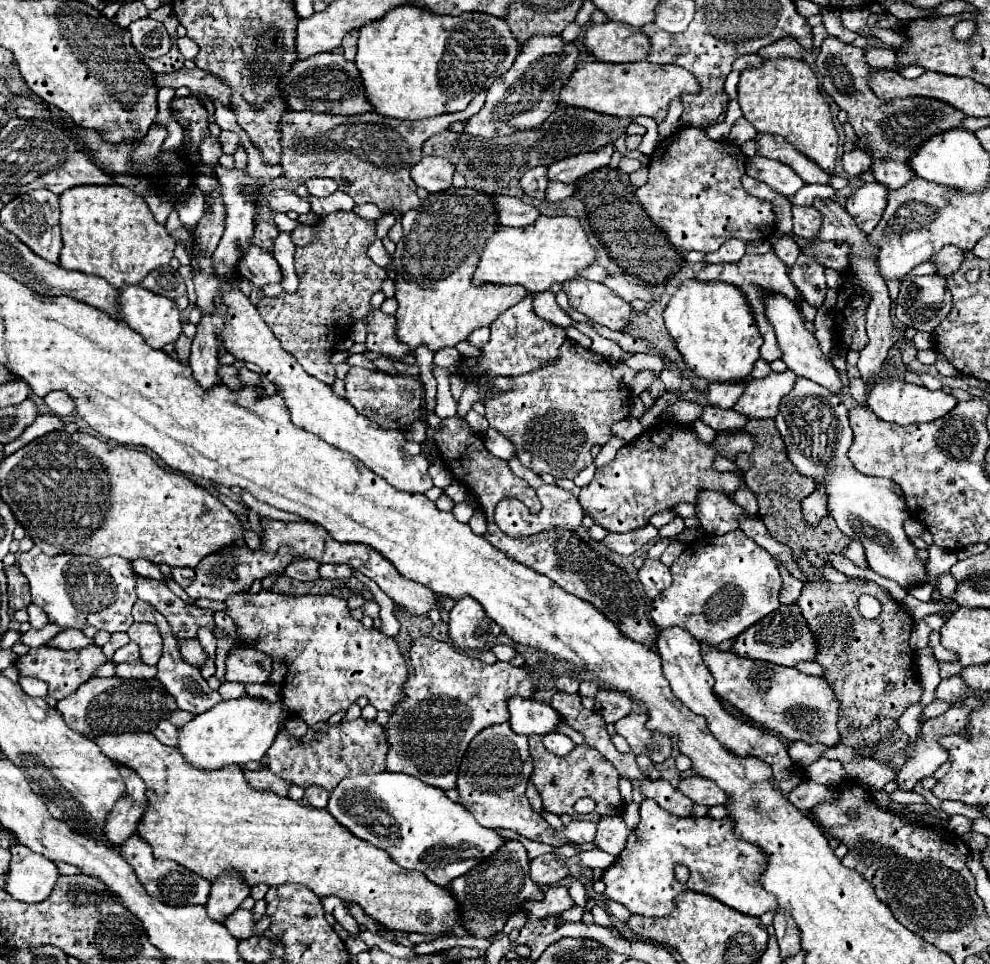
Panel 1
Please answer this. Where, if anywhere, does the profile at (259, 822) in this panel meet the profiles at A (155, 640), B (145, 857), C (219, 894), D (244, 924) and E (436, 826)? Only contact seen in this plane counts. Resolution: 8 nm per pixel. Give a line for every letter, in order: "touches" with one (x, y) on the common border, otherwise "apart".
A: apart
B: touches (172, 860)
C: touches (235, 873)
D: apart
E: touches (383, 850)

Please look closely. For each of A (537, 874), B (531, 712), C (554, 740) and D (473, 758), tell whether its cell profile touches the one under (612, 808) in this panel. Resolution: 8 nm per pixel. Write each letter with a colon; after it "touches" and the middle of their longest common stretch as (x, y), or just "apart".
A: apart
B: touches (536, 734)
C: touches (551, 752)
D: touches (531, 757)

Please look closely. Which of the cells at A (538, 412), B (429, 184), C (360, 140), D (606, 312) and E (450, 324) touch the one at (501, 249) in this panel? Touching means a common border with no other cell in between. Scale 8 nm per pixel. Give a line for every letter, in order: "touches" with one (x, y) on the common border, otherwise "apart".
A: apart
B: apart
C: apart
D: touches (570, 279)
E: touches (493, 283)

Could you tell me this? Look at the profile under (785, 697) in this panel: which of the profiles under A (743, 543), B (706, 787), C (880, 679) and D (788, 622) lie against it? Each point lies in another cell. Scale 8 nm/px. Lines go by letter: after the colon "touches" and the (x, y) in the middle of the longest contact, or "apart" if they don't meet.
A: touches (708, 645)
B: apart
C: touches (836, 700)
D: touches (760, 660)

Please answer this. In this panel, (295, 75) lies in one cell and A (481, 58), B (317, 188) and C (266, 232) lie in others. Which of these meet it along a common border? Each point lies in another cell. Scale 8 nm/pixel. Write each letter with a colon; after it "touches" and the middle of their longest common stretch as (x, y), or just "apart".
A: touches (363, 86)
B: apart
C: apart

